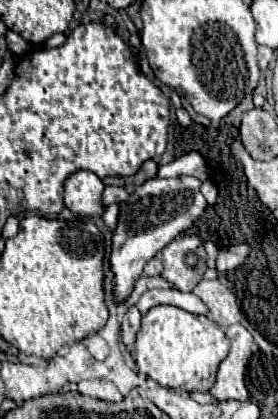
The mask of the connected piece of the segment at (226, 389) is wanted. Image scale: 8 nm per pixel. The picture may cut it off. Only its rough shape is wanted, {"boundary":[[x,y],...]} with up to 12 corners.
{"boundary":[[239,323],[227,327],[229,355],[211,393],[219,401],[247,401],[245,371],[253,337]]}

